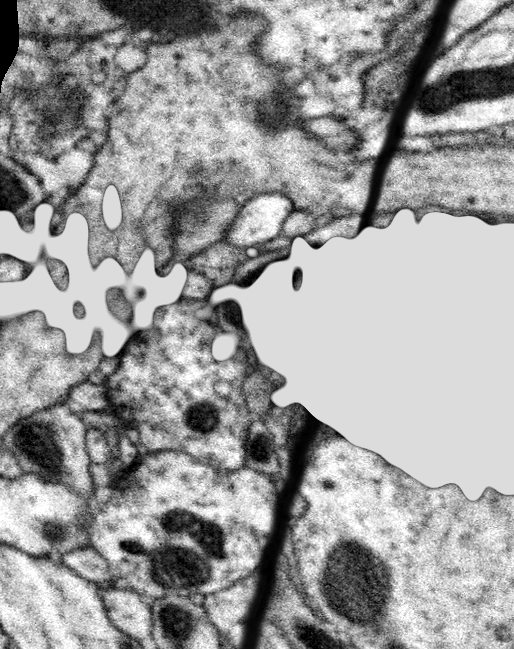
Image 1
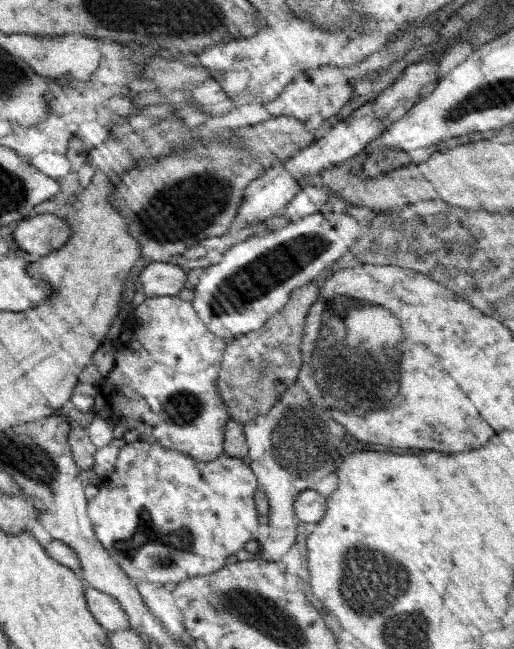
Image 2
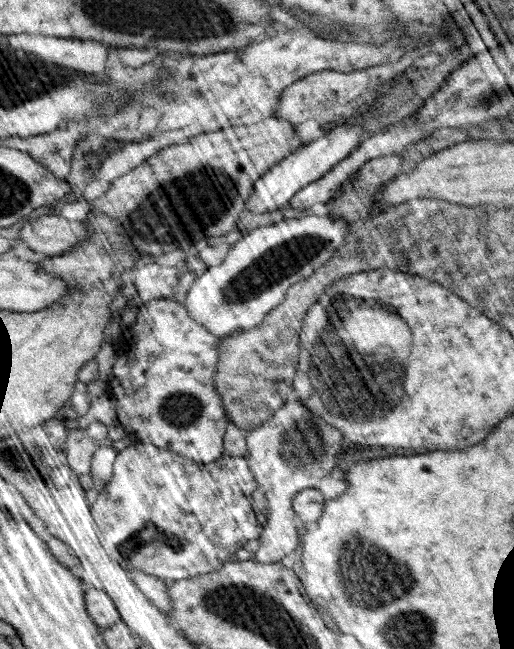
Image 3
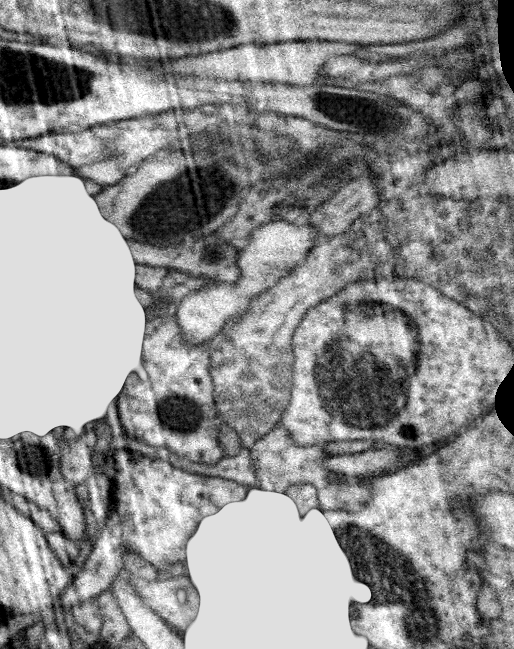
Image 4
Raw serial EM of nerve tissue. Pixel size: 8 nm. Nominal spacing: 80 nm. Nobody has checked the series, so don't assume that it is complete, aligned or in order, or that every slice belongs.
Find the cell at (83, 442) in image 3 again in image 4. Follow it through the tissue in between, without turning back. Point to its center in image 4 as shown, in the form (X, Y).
(76, 463)

